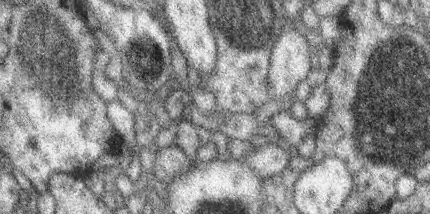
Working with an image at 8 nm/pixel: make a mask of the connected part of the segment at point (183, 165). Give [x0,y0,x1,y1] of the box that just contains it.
[151,146,193,184]

